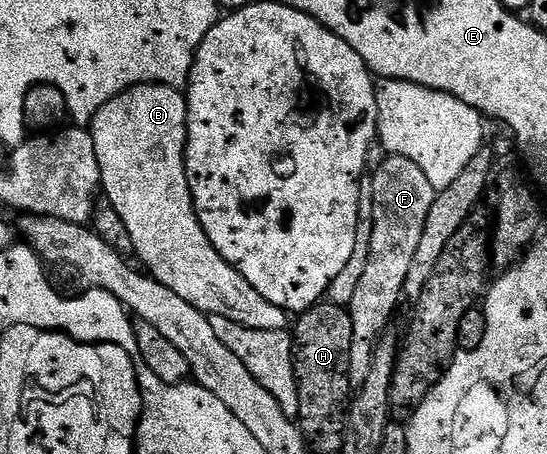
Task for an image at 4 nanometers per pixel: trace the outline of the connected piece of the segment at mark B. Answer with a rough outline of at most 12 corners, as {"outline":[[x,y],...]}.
{"outline":[[134,85],[88,126],[134,253],[210,317],[283,331],[212,247],[185,92]]}

